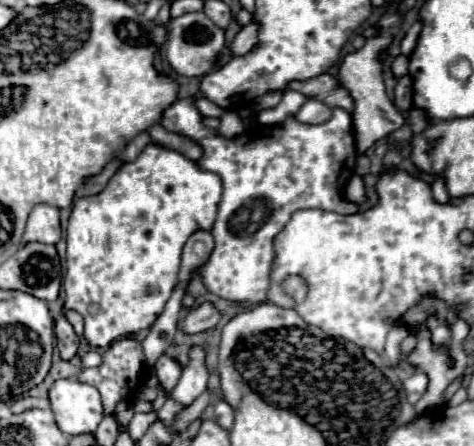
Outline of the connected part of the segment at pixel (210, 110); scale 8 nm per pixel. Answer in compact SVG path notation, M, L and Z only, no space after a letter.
M199 97L197 99L197 109L199 109L199 113L203 117L221 117L221 113L223 113L221 107L217 107L213 101L209 101L205 97Z

